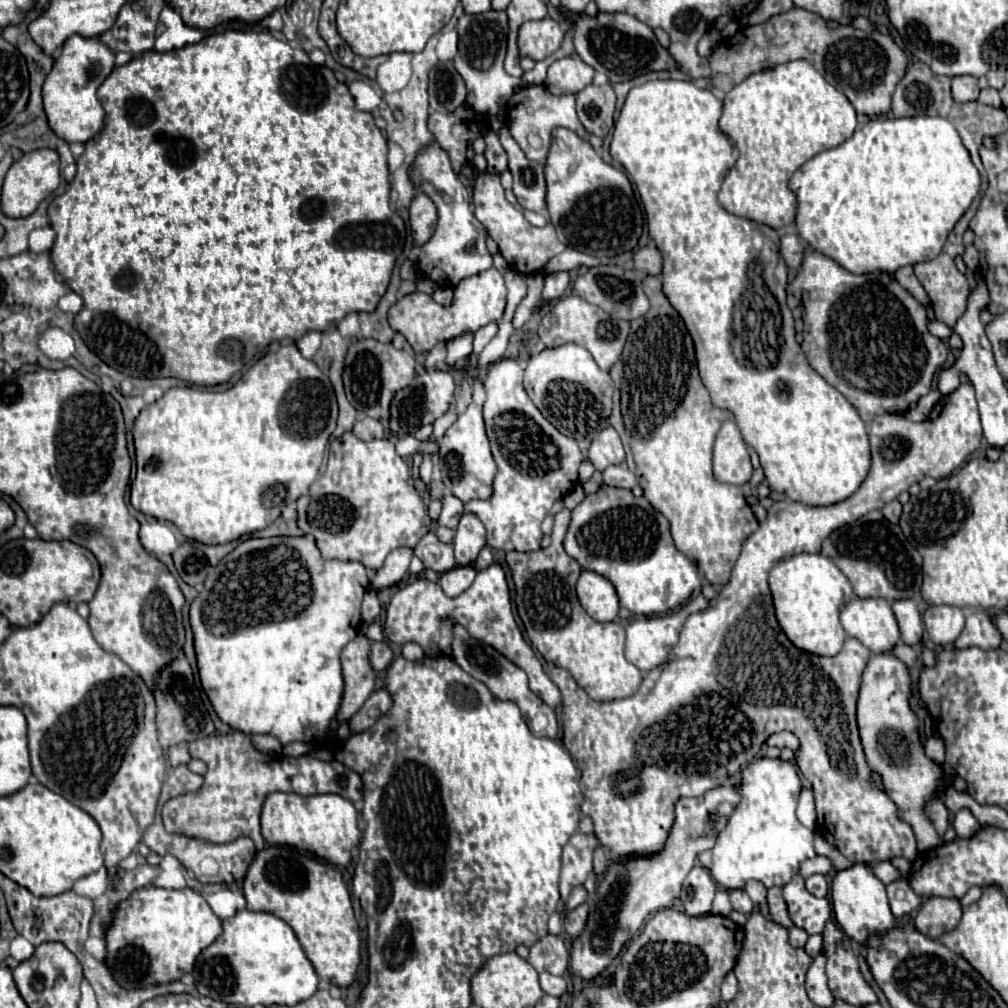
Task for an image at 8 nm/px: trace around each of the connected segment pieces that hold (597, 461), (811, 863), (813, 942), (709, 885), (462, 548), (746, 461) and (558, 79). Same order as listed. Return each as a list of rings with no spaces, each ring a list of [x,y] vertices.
[[[607,426],[599,432],[599,436],[591,442],[589,448],[589,460],[593,462],[593,466],[597,470],[605,470],[611,464],[621,464],[625,462],[625,450],[621,444],[619,434],[615,432],[615,428]]]
[[[815,856],[815,858],[811,858],[811,860],[805,860],[803,864],[801,864],[801,876],[803,878],[809,878],[809,876],[813,876],[813,874],[827,874],[829,870],[833,868],[833,862],[827,858],[827,856]]]
[[[815,934],[807,940],[805,944],[805,950],[809,952],[809,956],[817,956],[821,950],[823,950],[823,934]]]
[[[695,866],[683,882],[685,914],[701,916],[701,914],[711,912],[711,902],[713,902],[715,892],[717,892],[717,884],[713,882],[709,870],[703,866]]]
[[[463,514],[453,538],[457,564],[471,566],[485,544],[487,544],[487,532],[481,520],[475,514]]]
[[[727,420],[717,434],[713,448],[713,472],[719,482],[735,486],[749,482],[753,474],[747,444],[733,420]]]
[[[561,58],[549,66],[545,86],[553,94],[577,94],[593,82],[593,74],[595,70],[581,58]]]

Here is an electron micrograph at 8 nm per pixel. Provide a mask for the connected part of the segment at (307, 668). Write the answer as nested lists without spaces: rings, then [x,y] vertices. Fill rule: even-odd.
[[[277,536],[277,538],[249,538],[241,542],[231,554],[227,554],[215,568],[213,574],[207,576],[203,590],[199,596],[191,602],[191,628],[195,634],[195,652],[197,652],[197,666],[199,666],[199,678],[201,686],[207,692],[217,716],[229,724],[235,730],[241,730],[245,734],[271,734],[275,736],[283,746],[289,742],[307,742],[317,744],[319,740],[327,736],[339,738],[339,744],[343,744],[353,732],[347,722],[339,724],[335,730],[331,724],[337,720],[337,712],[343,698],[343,674],[341,674],[341,650],[345,644],[357,636],[359,632],[359,620],[361,620],[361,600],[365,590],[369,588],[367,570],[361,562],[355,560],[325,560],[313,540],[313,536]]]

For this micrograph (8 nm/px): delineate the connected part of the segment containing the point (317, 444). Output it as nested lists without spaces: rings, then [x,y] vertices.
[[[295,344],[281,346],[277,352],[265,354],[253,368],[249,368],[241,376],[241,380],[233,388],[229,388],[225,392],[209,392],[203,388],[189,388],[189,386],[171,388],[163,394],[163,398],[159,398],[157,402],[143,408],[135,420],[133,438],[135,438],[135,454],[137,454],[137,478],[131,484],[131,506],[135,510],[143,512],[145,516],[155,516],[159,520],[173,522],[181,530],[183,536],[187,536],[195,542],[201,542],[201,544],[227,544],[227,542],[241,538],[243,534],[263,530],[265,526],[269,526],[273,520],[277,520],[281,516],[281,510],[285,504],[295,502],[299,496],[307,494],[309,486],[313,484],[313,480],[319,474],[325,446],[329,442],[329,436],[335,430],[335,424],[337,424],[337,400],[335,400],[333,384],[315,366],[313,360],[307,360],[301,356],[301,352],[297,350]]]

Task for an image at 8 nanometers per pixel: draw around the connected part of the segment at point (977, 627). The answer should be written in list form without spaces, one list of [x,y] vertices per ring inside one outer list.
[[[971,608],[967,612],[967,624],[961,636],[955,640],[955,648],[997,648],[1001,644],[1001,632],[991,622],[991,616],[987,610]]]

